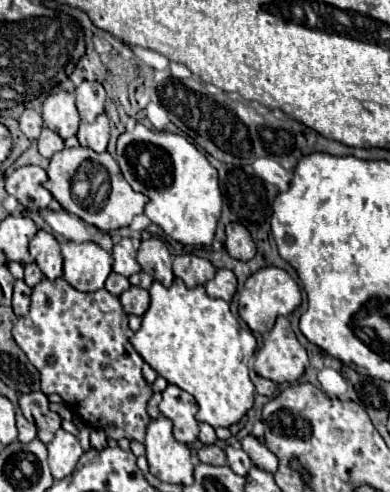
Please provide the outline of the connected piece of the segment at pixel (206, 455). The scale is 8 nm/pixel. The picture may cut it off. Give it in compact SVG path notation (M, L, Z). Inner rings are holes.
M206 445L198 451L198 459L208 465L226 465L226 453L218 445Z

